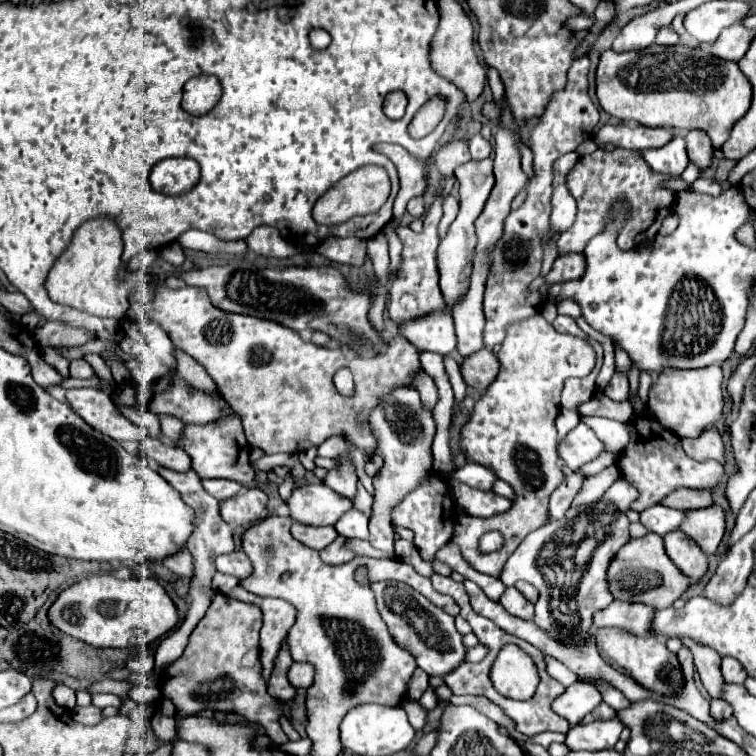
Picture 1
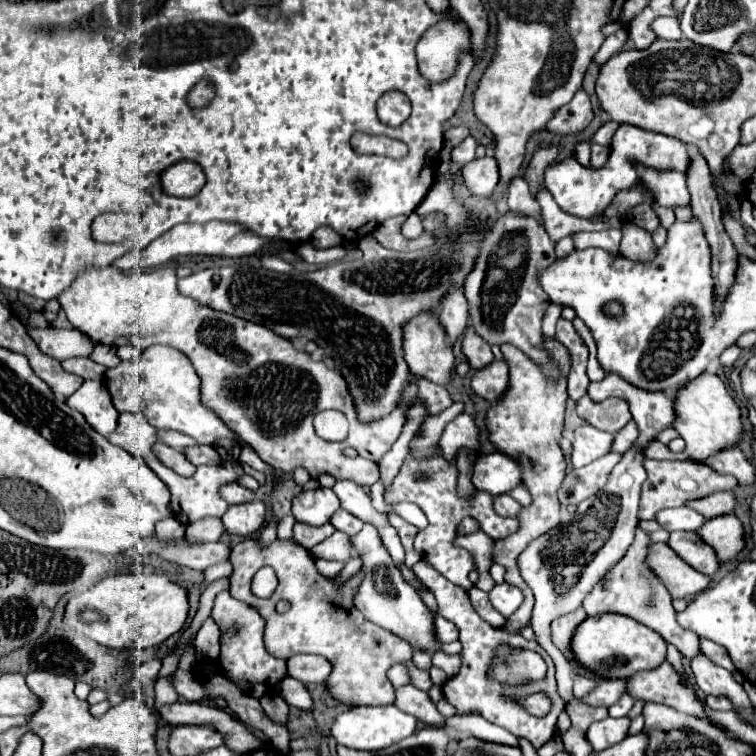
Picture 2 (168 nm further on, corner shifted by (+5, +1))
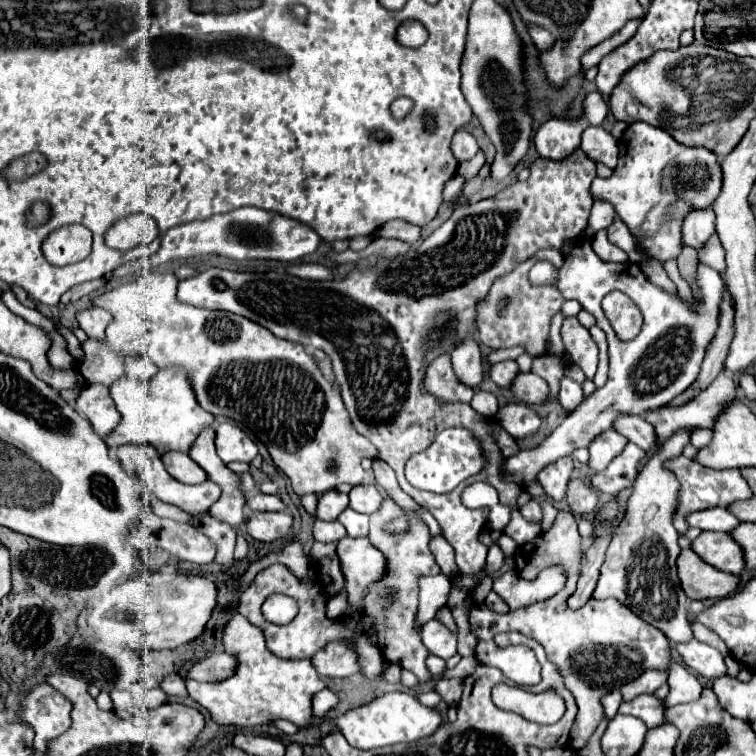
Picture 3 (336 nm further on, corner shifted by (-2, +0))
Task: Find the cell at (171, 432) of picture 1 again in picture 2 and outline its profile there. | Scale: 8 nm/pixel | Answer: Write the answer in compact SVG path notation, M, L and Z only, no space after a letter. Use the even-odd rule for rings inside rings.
M187 446L183 448L183 452L187 454L187 458L199 466L199 464L219 464L221 458L217 454L217 450L213 446Z

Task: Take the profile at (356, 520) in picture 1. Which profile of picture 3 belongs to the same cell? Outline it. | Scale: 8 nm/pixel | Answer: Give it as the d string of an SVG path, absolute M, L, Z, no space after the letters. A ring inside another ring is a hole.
M350 507L342 511L342 515L338 517L338 521L346 527L350 537L362 537L368 535L368 515L360 515L356 511L352 511Z

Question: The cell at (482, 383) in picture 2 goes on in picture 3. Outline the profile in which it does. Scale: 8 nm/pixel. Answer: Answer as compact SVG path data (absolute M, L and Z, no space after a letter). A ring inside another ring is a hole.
M518 373L518 377L512 383L512 393L522 403L540 405L540 403L548 401L550 387L542 377L538 377L534 373Z

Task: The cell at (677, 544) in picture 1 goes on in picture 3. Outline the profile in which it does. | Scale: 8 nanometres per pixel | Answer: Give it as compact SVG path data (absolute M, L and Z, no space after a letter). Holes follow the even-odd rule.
M704 531L698 539L694 539L692 549L712 567L728 573L742 573L744 553L742 547L734 541L730 533L716 533L716 531Z

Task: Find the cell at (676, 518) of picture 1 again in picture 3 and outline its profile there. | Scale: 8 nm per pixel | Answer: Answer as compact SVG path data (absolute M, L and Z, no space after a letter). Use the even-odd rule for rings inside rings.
M714 507L708 511L698 511L694 515L688 515L690 527L698 527L704 531L732 531L740 525L740 521L724 507Z

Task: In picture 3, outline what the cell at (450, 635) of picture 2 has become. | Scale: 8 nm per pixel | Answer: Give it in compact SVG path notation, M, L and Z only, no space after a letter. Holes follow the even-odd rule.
M436 617L432 619L432 623L424 625L422 643L432 655L440 659L450 659L456 655L456 637Z

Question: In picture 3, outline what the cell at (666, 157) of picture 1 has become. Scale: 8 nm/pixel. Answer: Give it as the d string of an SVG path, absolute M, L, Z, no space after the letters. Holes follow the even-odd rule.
M702 209L692 211L684 221L684 243L696 251L704 247L704 243L714 233L714 211Z

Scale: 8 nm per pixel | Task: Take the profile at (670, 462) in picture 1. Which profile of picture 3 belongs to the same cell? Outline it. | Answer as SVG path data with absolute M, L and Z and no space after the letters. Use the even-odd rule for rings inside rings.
M684 455L672 459L668 463L668 467L674 471L674 475L678 477L682 489L680 489L680 507L674 515L674 527L678 529L680 535L684 535L690 525L686 521L686 517L694 511L704 511L704 509L710 509L710 507L728 507L732 505L734 501L744 501L744 499L750 499L754 493L748 485L748 481L742 477L740 469L728 469L728 471L712 471L710 467L700 467L700 463L692 461L692 459L686 459Z

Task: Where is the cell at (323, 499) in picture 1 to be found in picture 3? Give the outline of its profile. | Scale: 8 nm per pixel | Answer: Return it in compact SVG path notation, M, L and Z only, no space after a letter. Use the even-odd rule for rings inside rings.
M326 491L318 501L318 519L334 521L348 507L348 495L340 491Z

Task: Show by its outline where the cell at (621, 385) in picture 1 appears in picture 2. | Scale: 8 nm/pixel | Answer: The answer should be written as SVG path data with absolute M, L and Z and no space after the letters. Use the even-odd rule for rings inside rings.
M611 398L611 400L603 400L603 402L579 400L577 414L591 426L595 426L603 432L609 432L609 434L619 432L631 420L629 406L621 398Z

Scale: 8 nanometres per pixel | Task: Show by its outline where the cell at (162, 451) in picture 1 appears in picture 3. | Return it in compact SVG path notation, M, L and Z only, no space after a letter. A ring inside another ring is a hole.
M170 451L170 453L166 453L162 457L162 463L164 463L166 471L170 471L182 483L194 485L194 483L204 483L208 479L206 471L190 455L186 455L186 453L174 453L174 451Z

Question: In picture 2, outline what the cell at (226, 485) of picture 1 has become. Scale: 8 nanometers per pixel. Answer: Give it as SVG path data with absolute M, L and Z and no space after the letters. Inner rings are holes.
M231 482L231 484L221 486L221 498L225 498L227 504L245 504L245 502L255 500L255 494L247 488L243 488L241 484Z

